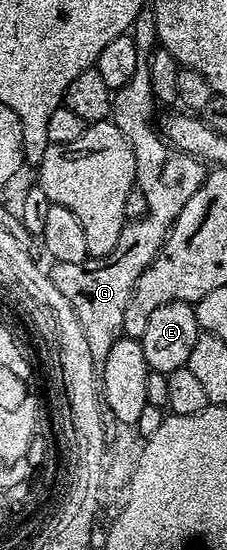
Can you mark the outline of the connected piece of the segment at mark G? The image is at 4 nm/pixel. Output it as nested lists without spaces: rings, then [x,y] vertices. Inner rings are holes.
[[[142,63],[137,66],[135,75],[127,79],[125,86],[114,92],[111,120],[115,127],[119,127],[127,143],[131,143],[131,151],[135,155],[136,188],[144,190],[146,197],[144,216],[126,220],[119,243],[115,243],[115,251],[106,257],[89,257],[83,263],[59,261],[52,266],[53,285],[75,311],[76,328],[85,340],[84,352],[89,352],[88,360],[97,367],[107,363],[107,351],[111,351],[123,335],[123,311],[127,311],[127,299],[131,299],[135,283],[139,283],[139,275],[151,267],[175,219],[179,219],[179,211],[183,211],[187,199],[199,191],[207,176],[202,162],[179,151],[161,136],[155,117],[153,121],[156,109],[159,109],[159,102],[151,91],[149,66]]]

